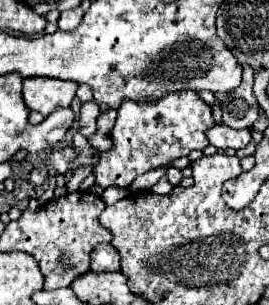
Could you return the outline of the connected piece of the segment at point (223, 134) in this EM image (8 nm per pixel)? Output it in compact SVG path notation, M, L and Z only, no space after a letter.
M215 125L207 131L207 139L217 149L243 149L251 143L251 127L231 129L225 125Z

